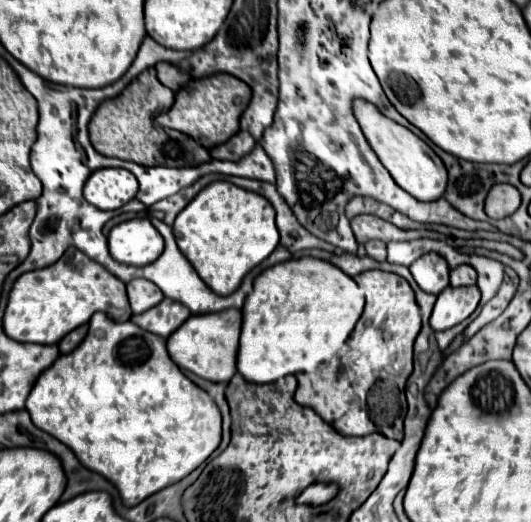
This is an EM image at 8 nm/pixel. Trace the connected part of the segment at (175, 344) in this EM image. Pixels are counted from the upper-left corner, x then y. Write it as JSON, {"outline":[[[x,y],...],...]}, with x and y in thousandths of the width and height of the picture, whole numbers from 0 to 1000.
{"outline":[[[431,590],[409,602],[379,602],[379,605],[356,605],[341,628],[333,628],[315,648],[315,674],[322,690],[375,724],[386,724],[394,732],[431,732],[439,724],[443,709],[443,686],[450,667],[450,636],[454,636],[454,594]]]}

